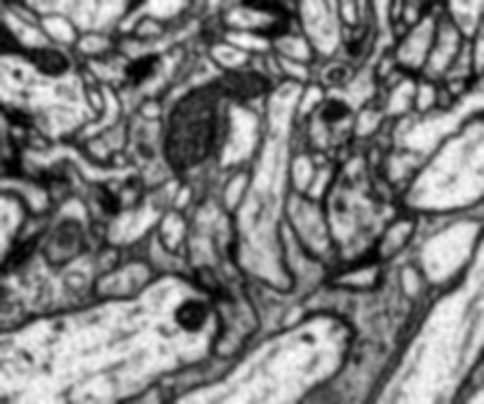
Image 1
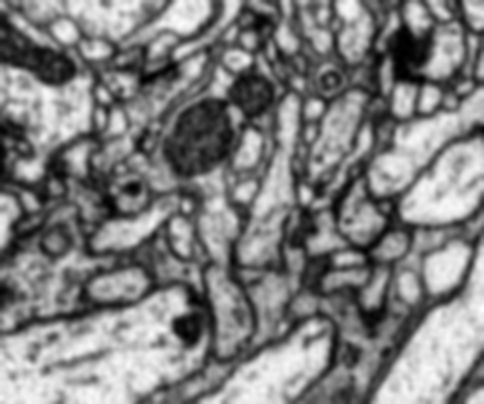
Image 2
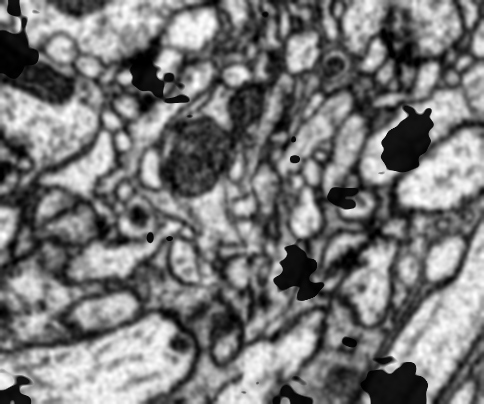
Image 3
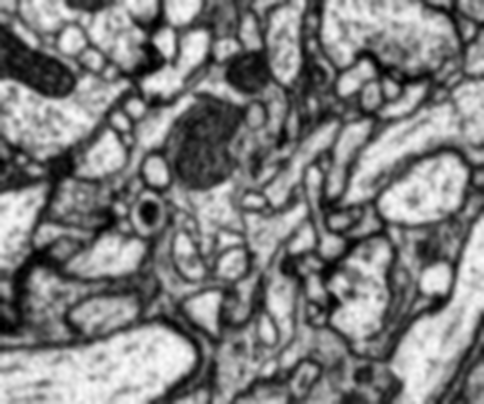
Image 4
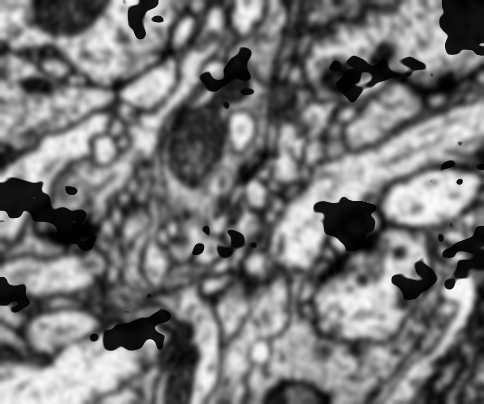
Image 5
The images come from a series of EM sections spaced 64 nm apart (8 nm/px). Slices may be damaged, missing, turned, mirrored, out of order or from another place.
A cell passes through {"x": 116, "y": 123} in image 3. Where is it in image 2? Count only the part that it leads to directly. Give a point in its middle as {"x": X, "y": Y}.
{"x": 104, "y": 96}

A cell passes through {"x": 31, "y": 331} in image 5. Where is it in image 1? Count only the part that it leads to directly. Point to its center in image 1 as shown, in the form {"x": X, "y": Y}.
{"x": 127, "y": 279}

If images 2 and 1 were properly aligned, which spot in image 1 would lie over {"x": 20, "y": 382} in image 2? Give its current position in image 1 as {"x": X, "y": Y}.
{"x": 16, "y": 380}

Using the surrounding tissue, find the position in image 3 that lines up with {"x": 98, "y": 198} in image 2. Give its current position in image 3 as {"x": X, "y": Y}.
{"x": 95, "y": 218}

